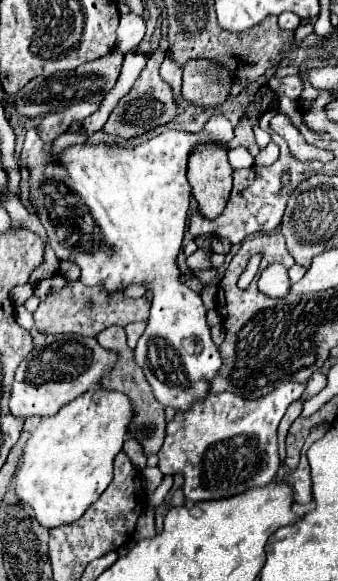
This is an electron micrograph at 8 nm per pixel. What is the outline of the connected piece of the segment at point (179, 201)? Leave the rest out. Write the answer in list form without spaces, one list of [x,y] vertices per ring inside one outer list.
[[[214,114],[206,128],[198,134],[168,130],[144,144],[132,146],[88,146],[80,144],[68,148],[58,164],[50,164],[48,156],[52,152],[52,142],[40,140],[36,128],[30,128],[24,140],[20,158],[28,162],[32,176],[30,200],[36,206],[38,218],[46,228],[50,246],[58,260],[74,260],[80,270],[80,282],[88,286],[104,284],[106,290],[118,290],[128,284],[148,282],[152,290],[152,308],[146,324],[146,332],[140,336],[134,348],[134,360],[142,368],[148,384],[152,386],[154,398],[162,406],[172,406],[174,410],[188,410],[196,400],[208,396],[208,384],[216,376],[222,360],[218,346],[210,338],[210,326],[206,322],[206,308],[200,294],[192,292],[180,282],[180,270],[176,266],[176,256],[182,248],[182,234],[186,226],[186,214],[190,204],[190,184],[186,180],[186,162],[194,146],[202,142],[228,144],[234,138],[232,124],[228,116]]]

